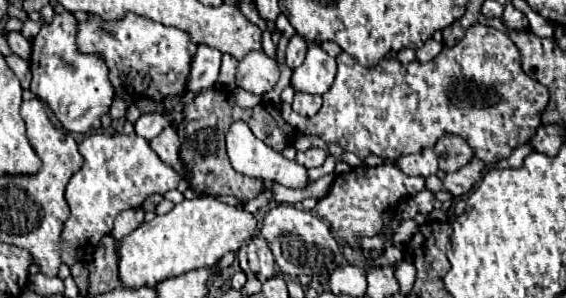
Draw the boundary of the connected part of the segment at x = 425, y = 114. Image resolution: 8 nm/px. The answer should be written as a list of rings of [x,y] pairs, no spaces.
[[[473,25],[473,27],[465,33],[465,37],[463,37],[455,47],[443,49],[433,61],[427,61],[427,63],[411,61],[409,65],[403,65],[403,63],[399,63],[397,59],[381,59],[379,65],[375,65],[375,67],[363,67],[363,65],[359,65],[349,53],[343,51],[343,53],[337,55],[337,67],[339,67],[339,71],[337,71],[335,83],[333,83],[331,89],[323,95],[323,107],[319,109],[317,115],[313,115],[313,117],[299,117],[297,113],[289,111],[289,105],[281,105],[281,115],[283,115],[285,121],[287,121],[289,125],[293,125],[297,131],[307,133],[307,135],[315,135],[315,137],[323,139],[325,143],[339,143],[345,151],[355,153],[359,159],[365,159],[367,155],[379,155],[379,157],[383,157],[383,159],[387,159],[387,157],[389,157],[389,159],[397,159],[397,155],[419,153],[419,151],[425,149],[425,147],[435,147],[437,139],[441,139],[443,135],[453,133],[453,135],[463,137],[481,161],[485,161],[487,165],[493,165],[493,163],[497,163],[499,159],[509,157],[511,151],[513,151],[515,147],[527,143],[527,141],[533,137],[533,133],[537,131],[537,127],[539,127],[539,123],[541,123],[541,113],[543,113],[543,109],[545,109],[545,105],[547,105],[547,101],[549,101],[549,91],[545,89],[545,85],[541,85],[539,81],[533,81],[529,75],[523,73],[523,69],[521,69],[521,65],[519,65],[519,51],[517,51],[517,47],[513,45],[513,41],[511,41],[505,33],[501,33],[501,31],[493,29],[493,27],[485,27],[485,25]]]

